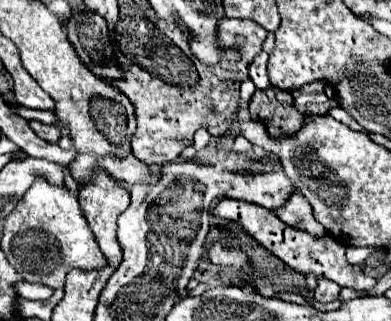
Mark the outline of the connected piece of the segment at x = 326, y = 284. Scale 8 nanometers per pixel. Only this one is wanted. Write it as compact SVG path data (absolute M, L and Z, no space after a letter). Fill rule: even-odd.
M318 278L318 286L314 290L314 300L316 302L322 302L322 304L332 302L332 300L338 298L338 294L340 294L340 286L336 282L330 282L326 278Z

